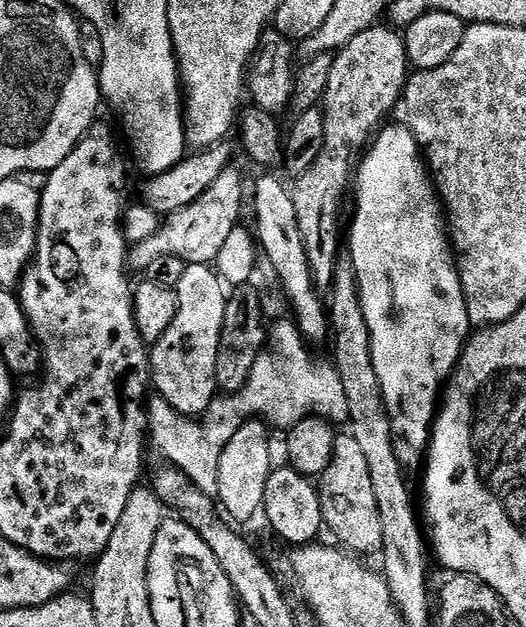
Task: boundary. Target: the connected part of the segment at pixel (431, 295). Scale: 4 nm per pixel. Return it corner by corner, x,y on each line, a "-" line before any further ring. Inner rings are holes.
397,122
388,128
382,127
370,143
359,167
355,172
355,196
357,192
357,214
353,218
353,230
347,236
347,252
350,252
353,272
357,275
357,289
361,295
363,318
367,318
367,330
371,334
371,362
375,366
375,378
379,378
381,397
385,403
385,412
389,415
389,425
393,431
393,449
395,458
399,458
402,469
420,469
429,451
429,442
433,430
433,421
439,411
439,401
443,396
443,386
448,385
449,377
457,371
457,363
465,350
471,335
471,325
467,306
463,298
463,286
457,273
457,262
451,247
451,237
447,231
447,216
443,211
440,196
430,177
428,167
421,155
421,147
415,142
411,130
404,123

